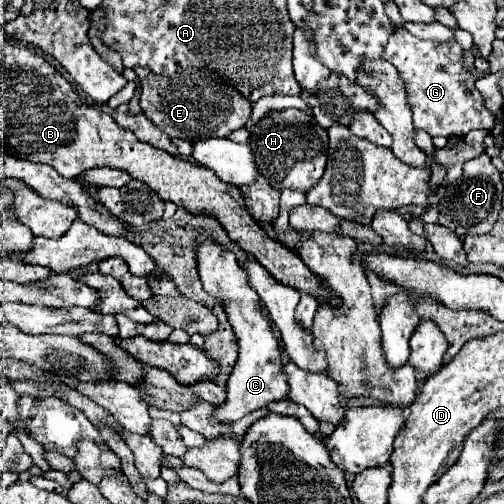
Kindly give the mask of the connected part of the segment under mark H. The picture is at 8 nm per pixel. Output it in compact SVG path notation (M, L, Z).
M296 108L266 114L250 130L250 150L258 164L258 172L270 180L276 190L292 188L308 192L324 174L328 132L316 124L312 114Z

